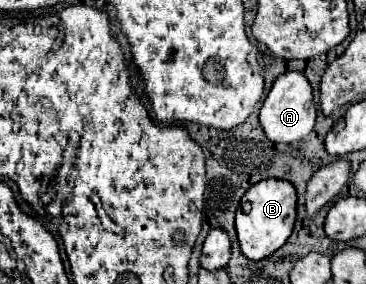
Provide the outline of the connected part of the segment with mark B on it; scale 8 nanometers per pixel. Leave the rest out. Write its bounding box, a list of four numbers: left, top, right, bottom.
[236,180,296,260]

